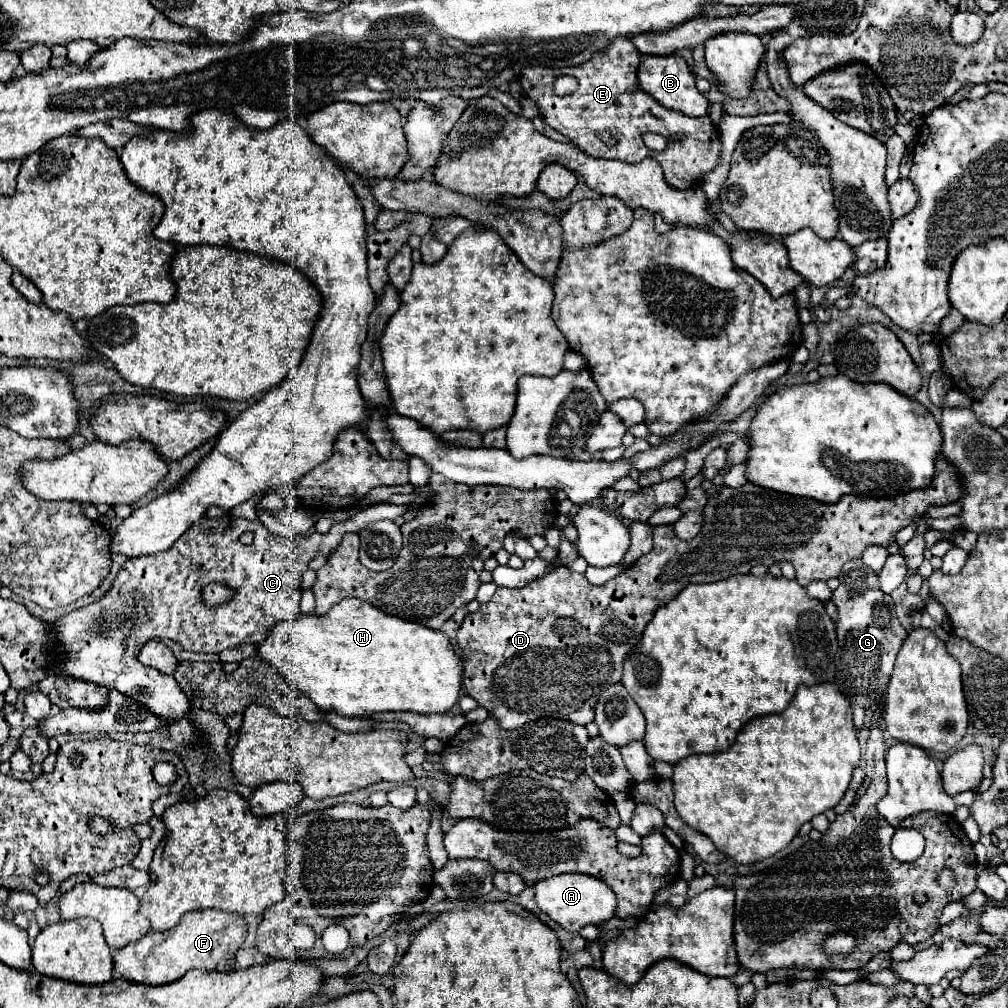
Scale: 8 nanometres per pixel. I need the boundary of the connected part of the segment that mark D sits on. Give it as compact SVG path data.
M937 458L937 474L929 488L913 490L895 498L843 496L837 504L823 504L811 498L771 492L751 482L741 488L721 486L703 510L703 528L697 538L687 542L679 540L669 524L655 528L653 550L629 566L627 572L611 578L603 586L589 584L585 574L579 574L569 566L553 566L547 574L527 582L523 588L499 586L491 602L481 604L475 614L467 614L463 626L457 630L457 646L463 656L463 688L479 702L479 706L495 716L505 730L517 730L539 718L561 718L585 726L593 722L601 690L621 682L623 660L637 648L655 610L673 600L685 586L717 582L735 574L749 574L757 564L771 566L781 560L795 566L797 582L801 586L815 580L827 582L829 578L839 576L845 562L861 558L867 546L889 546L895 542L895 534L915 518L923 516L929 504L943 506L955 502L961 496L959 486L955 470L943 458Z

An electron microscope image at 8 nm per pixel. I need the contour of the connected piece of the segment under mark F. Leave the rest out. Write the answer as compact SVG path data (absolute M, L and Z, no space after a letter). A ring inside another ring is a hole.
M217 910L189 912L177 928L169 932L149 932L141 940L119 948L113 954L113 972L119 978L145 984L167 984L179 980L187 970L231 972L235 952L243 946L245 920L237 914L221 914Z

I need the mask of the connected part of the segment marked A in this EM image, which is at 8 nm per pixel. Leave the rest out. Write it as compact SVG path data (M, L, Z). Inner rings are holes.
M557 874L533 886L537 906L569 932L579 932L587 924L603 924L615 916L615 892L601 878L591 878L589 874Z

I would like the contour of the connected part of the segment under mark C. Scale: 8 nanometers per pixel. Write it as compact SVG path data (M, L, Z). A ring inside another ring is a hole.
M381 502L357 510L345 522L333 524L327 534L313 532L311 536L299 538L271 534L257 520L235 518L233 528L231 516L203 516L169 550L129 558L103 598L69 612L51 624L59 656L51 666L47 666L47 674L63 674L67 678L81 678L97 686L115 688L121 694L143 702L151 712L167 720L175 742L191 746L199 734L187 720L189 700L173 678L155 668L143 666L137 660L145 642L153 638L167 638L189 652L215 654L241 644L261 644L275 622L299 616L301 574L317 552L329 556L335 546L339 546L343 534L361 532L363 526L371 522L385 518L395 520L401 514L405 514L405 506ZM243 532L255 534L251 544L239 542ZM213 582L229 586L233 590L233 598L209 608L201 596L203 588Z

